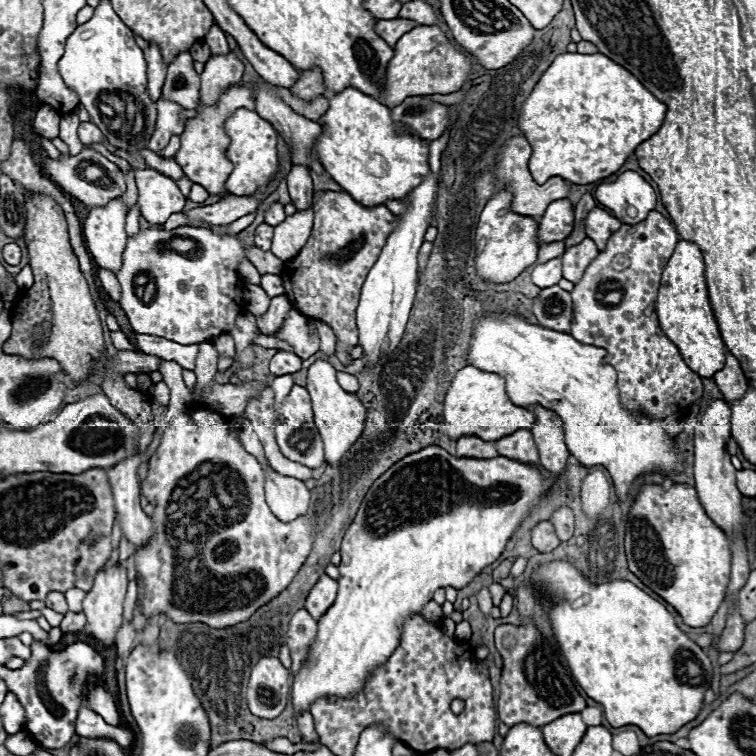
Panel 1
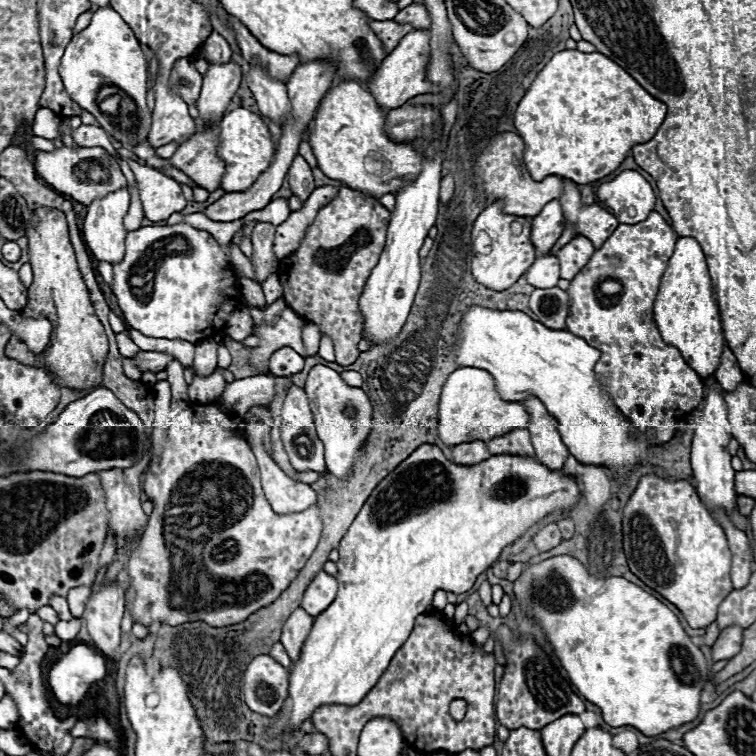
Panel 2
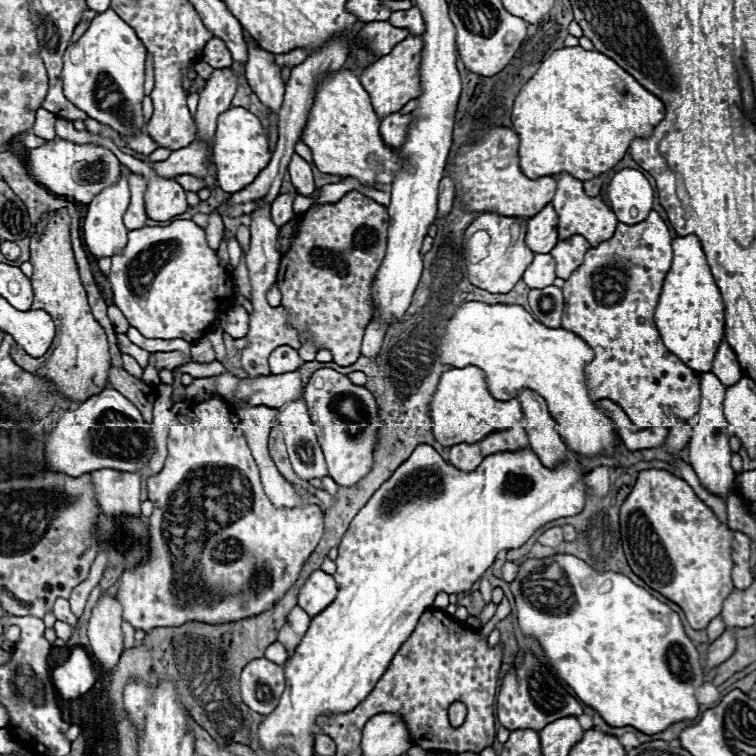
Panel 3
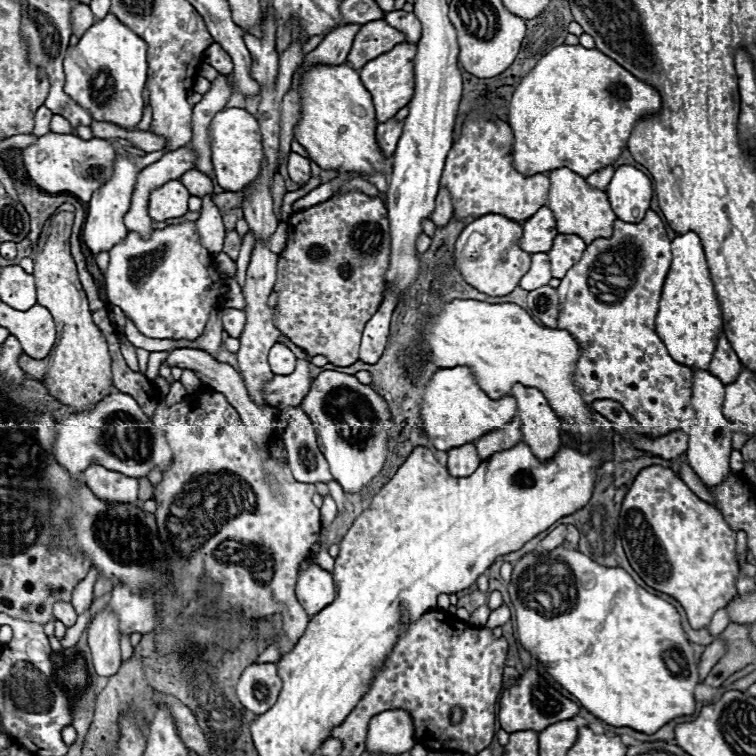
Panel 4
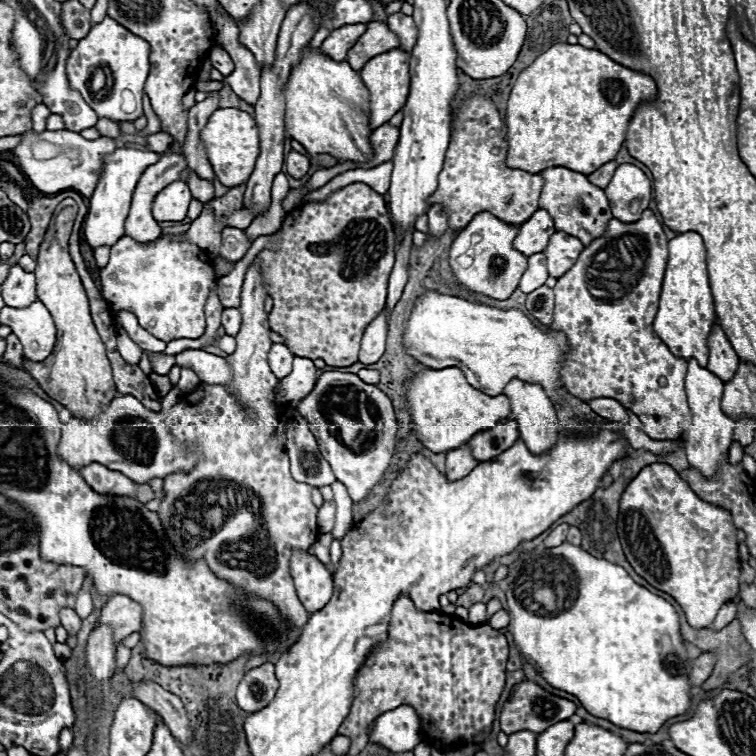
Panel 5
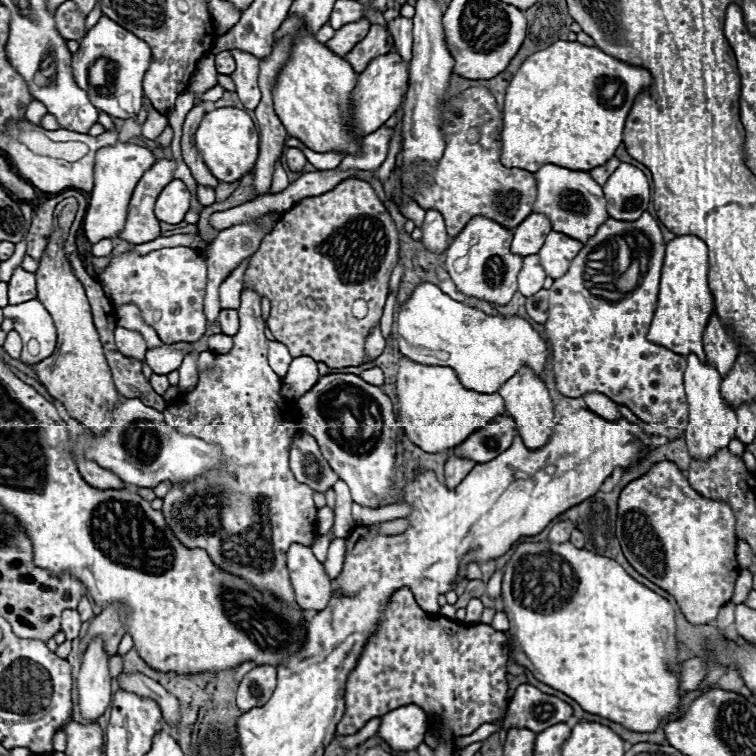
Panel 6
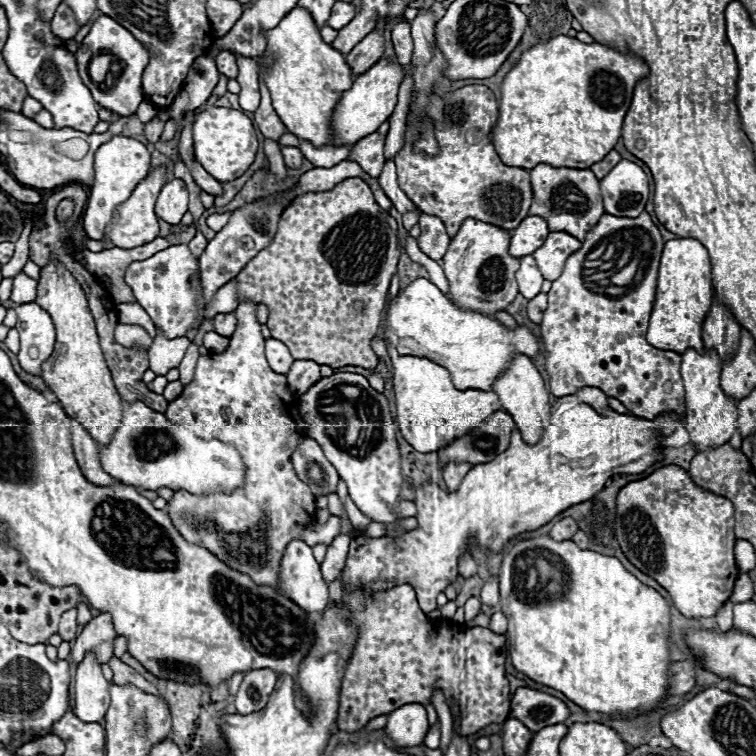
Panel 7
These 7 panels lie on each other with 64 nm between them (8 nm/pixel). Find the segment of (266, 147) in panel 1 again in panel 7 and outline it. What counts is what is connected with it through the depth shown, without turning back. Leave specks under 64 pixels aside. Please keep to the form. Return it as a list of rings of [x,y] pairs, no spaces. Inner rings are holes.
[[[210,108],[196,114],[192,124],[192,138],[194,138],[194,156],[204,166],[208,174],[212,174],[218,182],[230,182],[242,176],[250,164],[254,162],[258,150],[258,138],[252,126],[252,120],[232,108]]]

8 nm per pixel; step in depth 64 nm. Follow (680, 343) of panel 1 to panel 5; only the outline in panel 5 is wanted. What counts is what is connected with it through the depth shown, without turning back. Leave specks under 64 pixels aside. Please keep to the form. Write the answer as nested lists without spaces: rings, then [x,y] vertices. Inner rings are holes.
[[[696,232],[678,234],[668,242],[668,252],[670,254],[664,272],[664,282],[662,282],[660,308],[654,318],[652,330],[672,350],[672,354],[684,360],[696,358],[700,366],[706,366],[708,362],[706,338],[712,330],[712,324],[716,322],[716,310],[714,310],[714,300],[708,284],[704,242]]]

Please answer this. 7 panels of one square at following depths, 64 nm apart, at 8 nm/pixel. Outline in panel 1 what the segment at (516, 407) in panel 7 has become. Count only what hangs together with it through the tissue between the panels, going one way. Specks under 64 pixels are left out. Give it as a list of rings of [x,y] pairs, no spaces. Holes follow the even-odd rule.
[[[532,404],[530,412],[536,418],[536,424],[530,426],[530,432],[534,436],[534,442],[540,454],[540,466],[552,474],[560,474],[570,456],[564,444],[562,422],[554,412],[542,408],[540,404]]]

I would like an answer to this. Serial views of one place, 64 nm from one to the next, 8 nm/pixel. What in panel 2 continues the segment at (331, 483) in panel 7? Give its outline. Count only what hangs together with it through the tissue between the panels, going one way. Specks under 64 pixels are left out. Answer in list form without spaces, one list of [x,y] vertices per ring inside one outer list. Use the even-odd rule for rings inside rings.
[[[292,386],[280,414],[280,434],[292,466],[298,472],[324,472],[324,446],[316,438],[308,398],[302,388]]]

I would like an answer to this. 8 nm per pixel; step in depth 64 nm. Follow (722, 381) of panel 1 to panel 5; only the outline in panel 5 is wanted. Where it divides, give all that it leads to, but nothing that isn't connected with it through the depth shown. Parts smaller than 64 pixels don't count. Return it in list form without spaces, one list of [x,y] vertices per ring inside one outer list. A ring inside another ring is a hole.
[[[714,324],[712,332],[708,336],[708,370],[712,370],[714,374],[720,374],[720,378],[728,380],[736,372],[738,362],[740,362],[740,358],[734,352],[730,340],[722,332],[722,328],[718,324]]]

